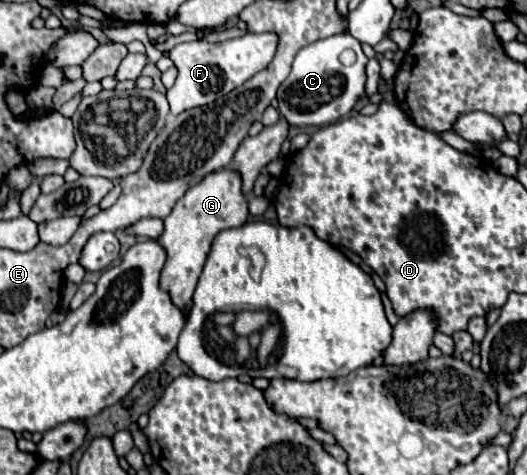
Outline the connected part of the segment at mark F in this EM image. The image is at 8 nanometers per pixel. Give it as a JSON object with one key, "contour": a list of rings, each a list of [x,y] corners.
{"contour":[[[249,32],[241,38],[233,38],[219,44],[211,44],[205,40],[177,44],[169,54],[179,70],[175,86],[167,90],[171,112],[181,114],[183,110],[211,104],[215,100],[215,92],[219,96],[229,94],[231,90],[241,86],[245,80],[253,78],[257,72],[267,68],[267,64],[273,60],[273,54],[277,50],[277,42],[279,38],[273,32],[261,32],[261,34]]]}

